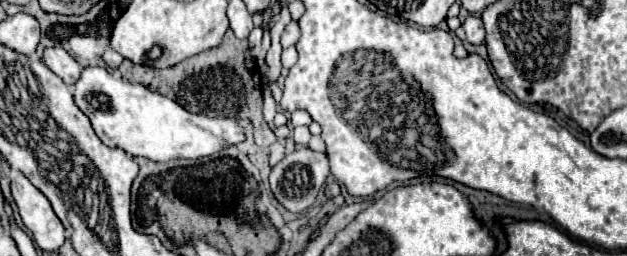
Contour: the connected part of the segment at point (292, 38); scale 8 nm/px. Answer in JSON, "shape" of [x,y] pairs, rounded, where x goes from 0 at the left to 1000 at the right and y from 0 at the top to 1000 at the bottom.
{"shape":[[[464,86],[464,94],[455,109],[451,141],[448,141],[448,172],[451,172],[451,188],[461,188],[461,180],[474,172],[477,141],[480,141],[480,133],[477,133],[477,94],[474,94],[474,86]]]}

